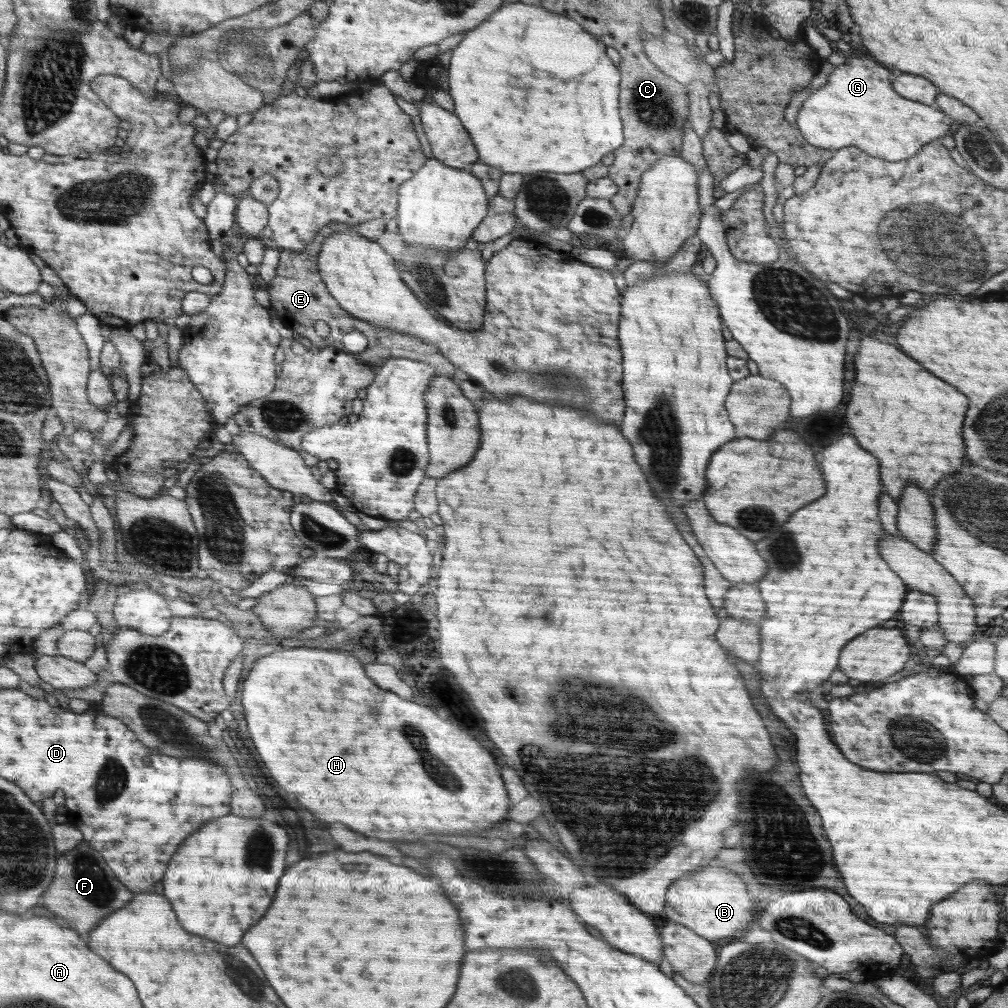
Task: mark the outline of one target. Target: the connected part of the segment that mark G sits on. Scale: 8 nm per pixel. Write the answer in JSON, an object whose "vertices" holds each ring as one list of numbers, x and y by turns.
{"vertices":[[848,58,847,62,848,64,835,68,828,82,819,90,812,92,798,111,795,125,812,146,831,149,834,152,847,146,855,146,872,156,880,156,884,160,896,162,896,160,906,160,908,156,916,156,925,144,934,140,940,141,942,136,949,134,952,119,945,112,915,100,908,100,892,90,890,80,894,76,890,78,890,74,894,74,894,71,890,72,868,58]]}

